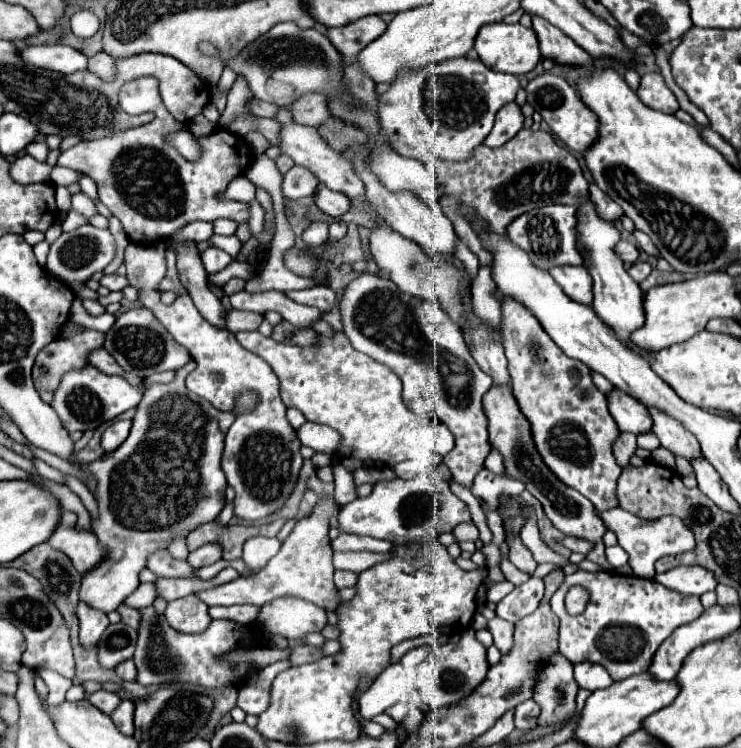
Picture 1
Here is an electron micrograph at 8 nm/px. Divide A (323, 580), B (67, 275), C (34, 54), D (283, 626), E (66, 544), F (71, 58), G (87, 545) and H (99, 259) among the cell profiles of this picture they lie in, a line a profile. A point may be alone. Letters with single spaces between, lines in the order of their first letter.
A
B H
C F
D
E G

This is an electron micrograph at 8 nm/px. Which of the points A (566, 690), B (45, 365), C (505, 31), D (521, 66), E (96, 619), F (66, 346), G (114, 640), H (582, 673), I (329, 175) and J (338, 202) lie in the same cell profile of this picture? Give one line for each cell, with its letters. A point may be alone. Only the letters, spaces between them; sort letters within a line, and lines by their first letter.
A
B F
C D
E
G
H
I
J

